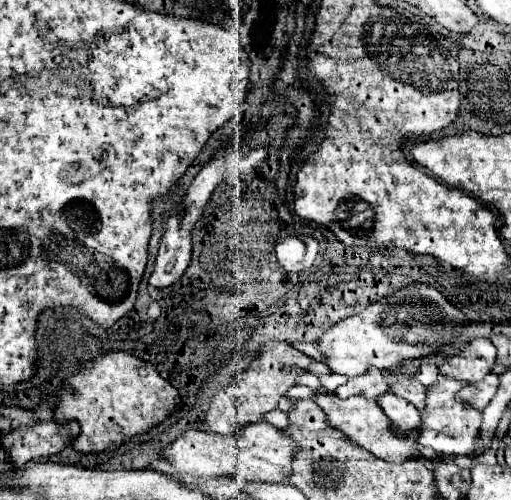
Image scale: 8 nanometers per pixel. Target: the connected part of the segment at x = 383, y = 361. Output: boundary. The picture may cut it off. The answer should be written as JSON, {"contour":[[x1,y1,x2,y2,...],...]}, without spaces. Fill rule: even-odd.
{"contour":[[411,283,369,305,363,309,363,313,333,325,317,347,327,355,327,365,331,371,339,375,357,377,369,369,413,375,411,361,439,355,441,349,449,345,465,325,469,325,469,319,435,287,427,283]]}

